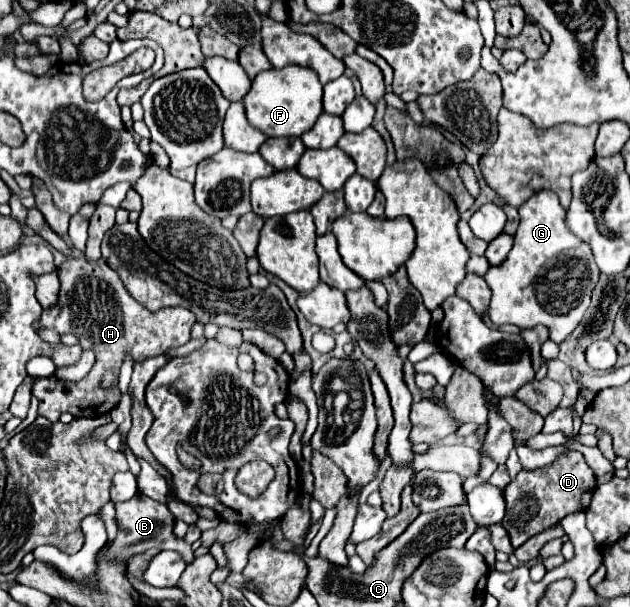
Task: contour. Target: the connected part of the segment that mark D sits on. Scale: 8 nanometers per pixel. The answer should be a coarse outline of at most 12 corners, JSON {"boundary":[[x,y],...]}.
{"boundary":[[582,452],[520,470],[504,488],[512,546],[590,504]]}

